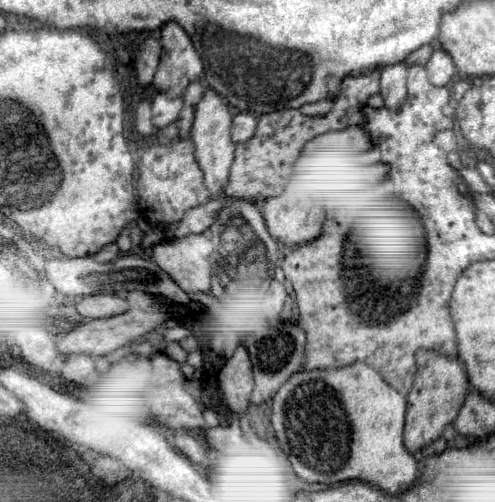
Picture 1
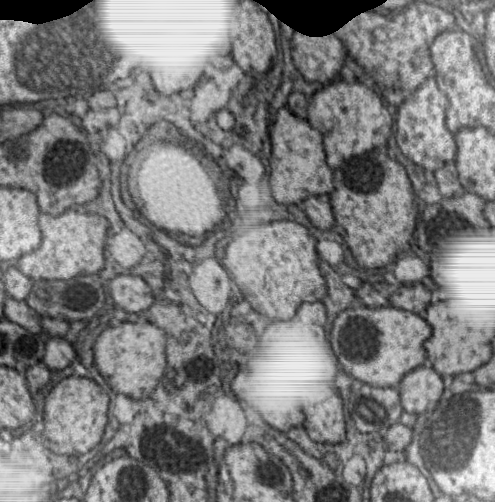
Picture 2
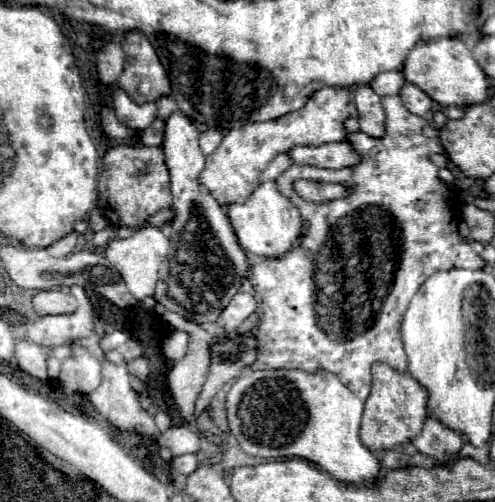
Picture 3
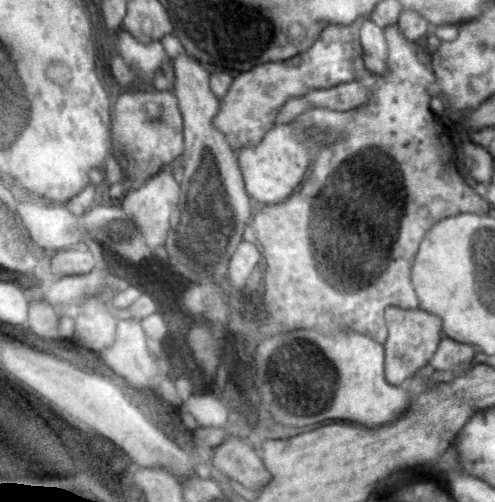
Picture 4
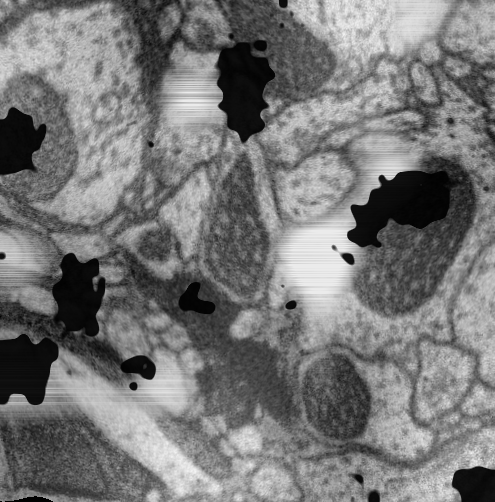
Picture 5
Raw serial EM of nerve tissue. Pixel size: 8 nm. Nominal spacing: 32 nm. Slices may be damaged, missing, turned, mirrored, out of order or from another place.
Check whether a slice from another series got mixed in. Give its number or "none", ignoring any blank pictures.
2

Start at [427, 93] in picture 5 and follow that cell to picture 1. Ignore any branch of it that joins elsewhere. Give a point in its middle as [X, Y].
[393, 80]

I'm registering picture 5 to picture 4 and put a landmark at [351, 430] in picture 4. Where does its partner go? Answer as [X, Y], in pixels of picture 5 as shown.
[375, 462]

